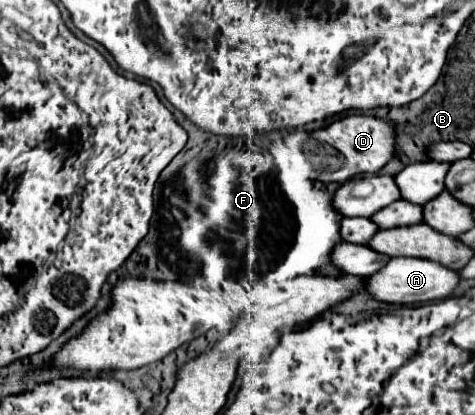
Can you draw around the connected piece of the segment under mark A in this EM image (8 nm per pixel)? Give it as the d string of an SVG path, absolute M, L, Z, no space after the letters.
M395 257L377 273L363 279L363 291L369 293L375 301L393 303L393 305L413 305L413 303L427 303L451 297L453 289L459 283L457 271L445 269L439 263L427 259L411 259L411 257Z

